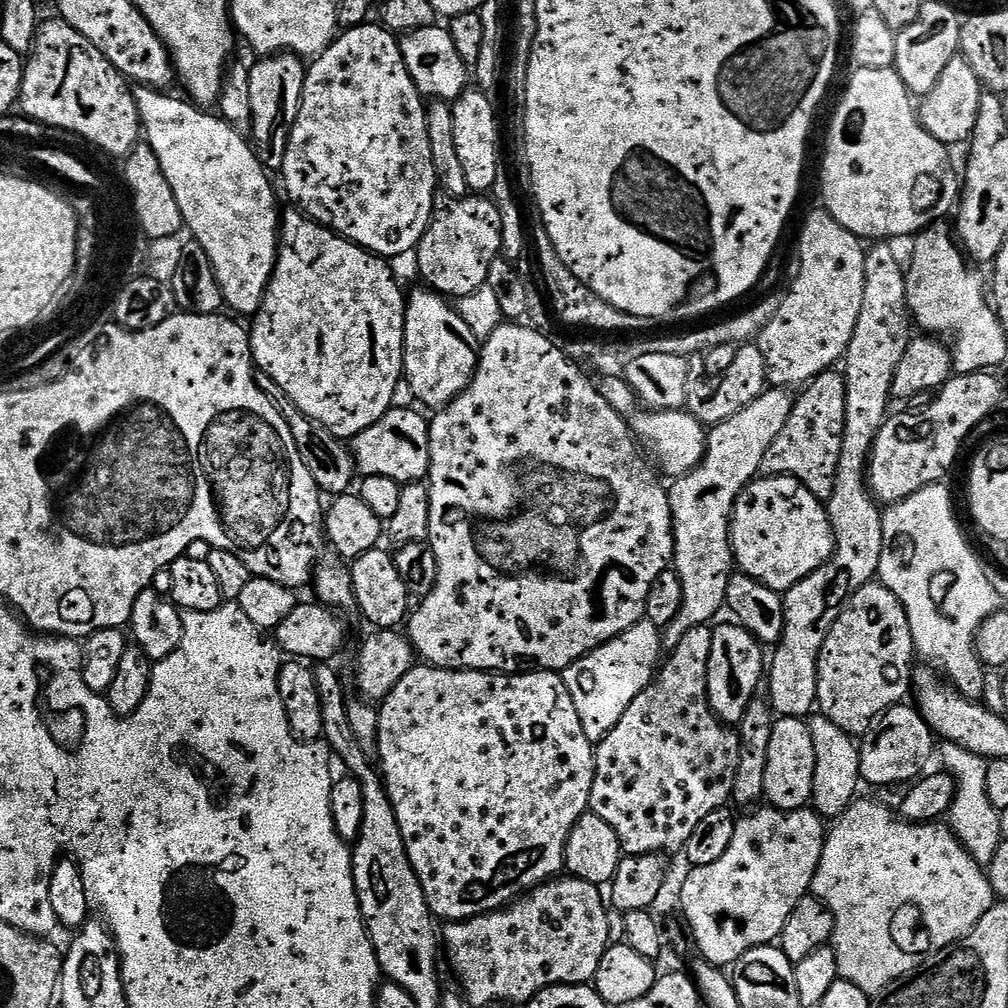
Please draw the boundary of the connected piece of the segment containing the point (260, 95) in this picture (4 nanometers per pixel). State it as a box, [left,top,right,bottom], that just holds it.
[248,54,306,169]

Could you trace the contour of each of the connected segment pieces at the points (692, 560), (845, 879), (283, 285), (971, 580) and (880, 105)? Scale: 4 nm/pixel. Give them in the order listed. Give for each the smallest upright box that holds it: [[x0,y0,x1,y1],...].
[[663,387,793,645],[810,798,994,994],[250,211,406,438],[878,482,1002,698],[820,67,958,242]]

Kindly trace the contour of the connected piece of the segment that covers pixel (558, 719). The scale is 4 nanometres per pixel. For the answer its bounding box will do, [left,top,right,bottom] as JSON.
[378,666,596,922]

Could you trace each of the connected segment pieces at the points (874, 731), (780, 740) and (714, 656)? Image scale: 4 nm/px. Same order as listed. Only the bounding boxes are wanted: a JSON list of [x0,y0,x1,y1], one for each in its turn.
[[859,702,934,785],[763,716,814,812],[707,622,766,726]]

